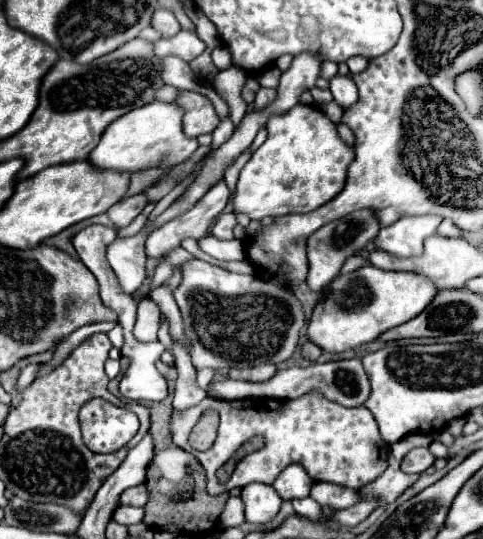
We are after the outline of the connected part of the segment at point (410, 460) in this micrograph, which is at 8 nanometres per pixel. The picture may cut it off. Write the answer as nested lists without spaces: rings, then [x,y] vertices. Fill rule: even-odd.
[[[413,448],[401,462],[403,472],[425,472],[429,466],[433,466],[435,456],[429,448]]]

